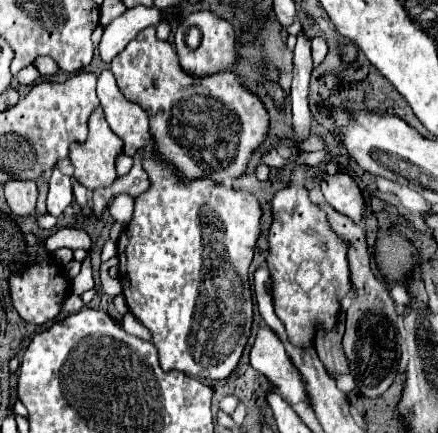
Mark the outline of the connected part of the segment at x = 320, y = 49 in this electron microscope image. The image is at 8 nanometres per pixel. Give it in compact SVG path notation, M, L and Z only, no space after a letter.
M315 36L311 42L313 42L313 64L319 66L325 60L325 56L329 54L329 44L325 42L323 36Z

